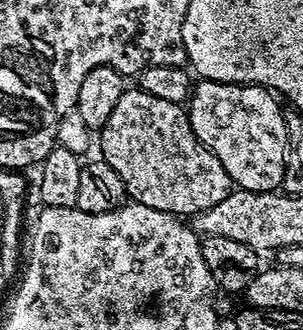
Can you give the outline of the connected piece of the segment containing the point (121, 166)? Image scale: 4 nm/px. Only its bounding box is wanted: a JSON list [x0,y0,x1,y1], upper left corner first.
[98,87,234,219]

